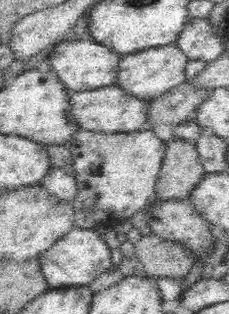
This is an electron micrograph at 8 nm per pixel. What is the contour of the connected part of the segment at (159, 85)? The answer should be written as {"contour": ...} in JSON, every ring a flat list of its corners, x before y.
{"contour":[[178,43,128,53,120,60,120,74,118,74,117,84,122,85,124,89,128,89,128,92,134,93,134,95,152,100,159,94,174,88,177,84,189,80,186,68,188,68,188,62,191,59]]}

